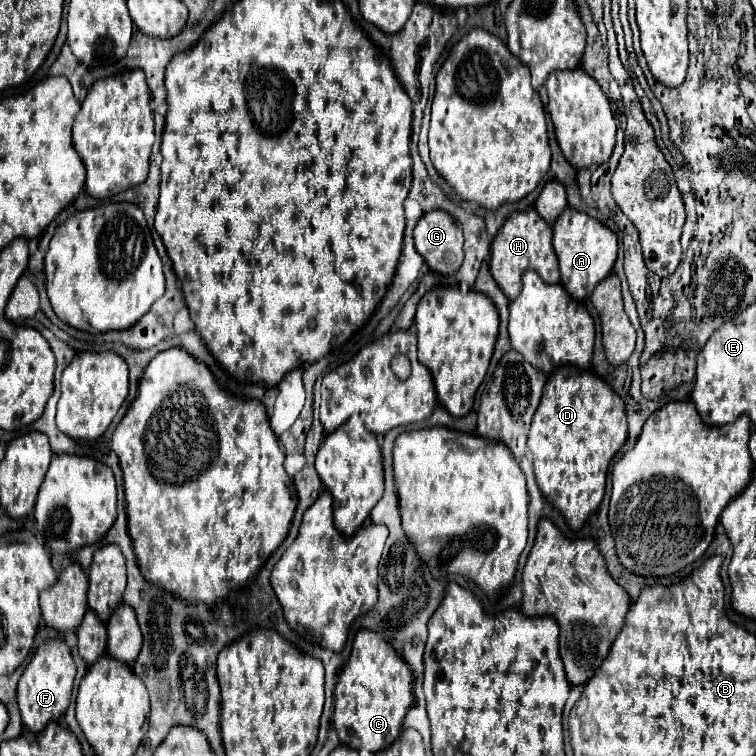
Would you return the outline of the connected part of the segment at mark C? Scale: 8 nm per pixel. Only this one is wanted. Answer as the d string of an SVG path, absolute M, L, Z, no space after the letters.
M371 630L357 632L353 650L335 686L333 726L341 744L349 748L379 752L389 748L403 730L403 718L413 704L413 674L407 662Z

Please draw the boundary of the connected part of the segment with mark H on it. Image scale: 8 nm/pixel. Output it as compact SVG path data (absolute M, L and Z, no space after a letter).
M535 208L513 212L491 244L489 270L509 300L521 292L521 278L527 270L535 270L547 284L559 282L559 264L553 252L553 228L537 214Z

